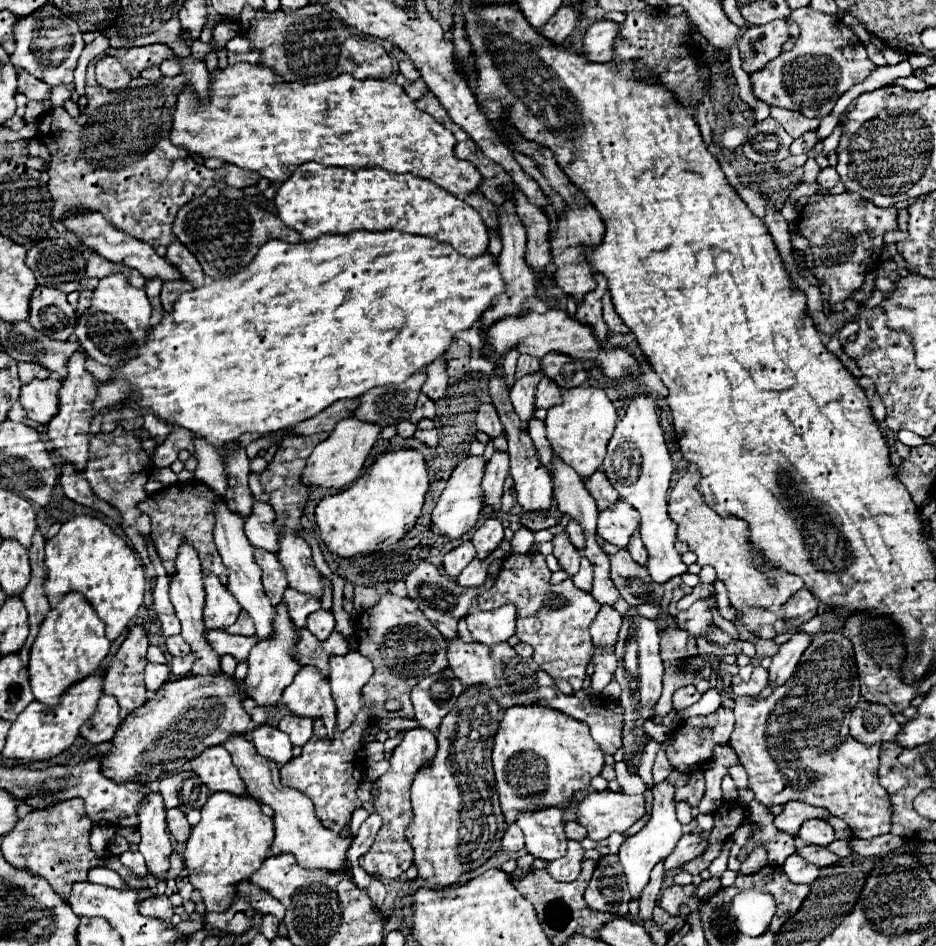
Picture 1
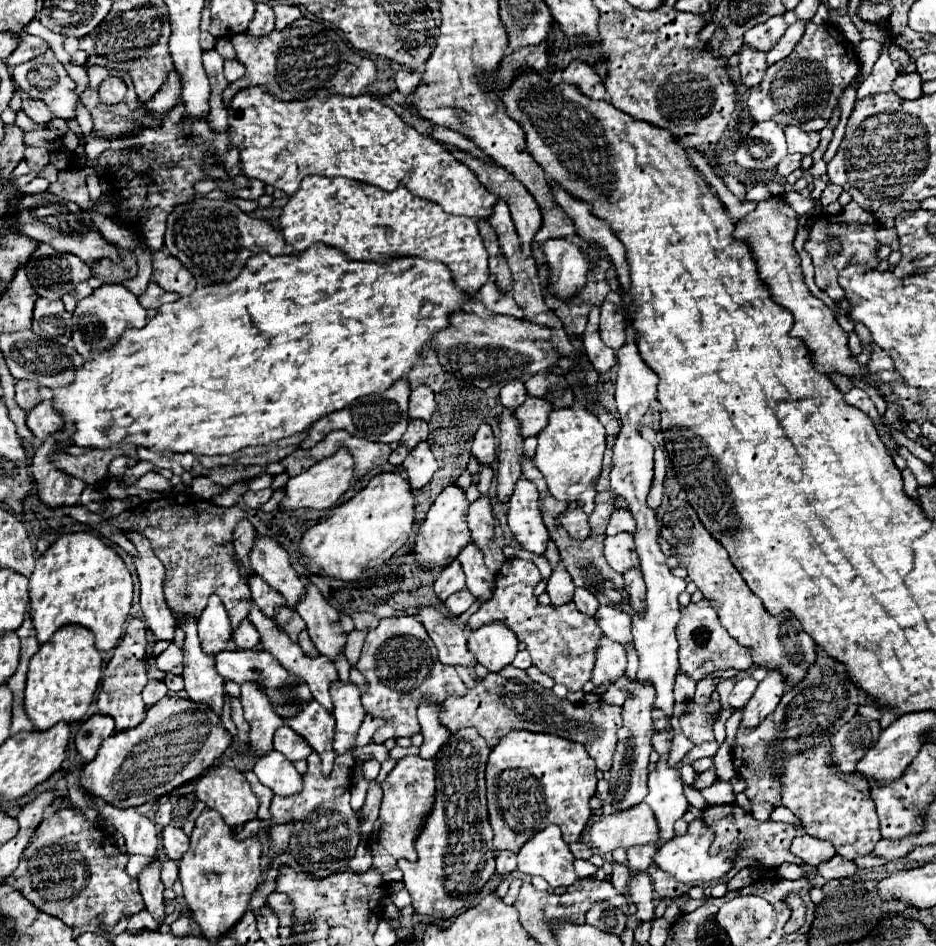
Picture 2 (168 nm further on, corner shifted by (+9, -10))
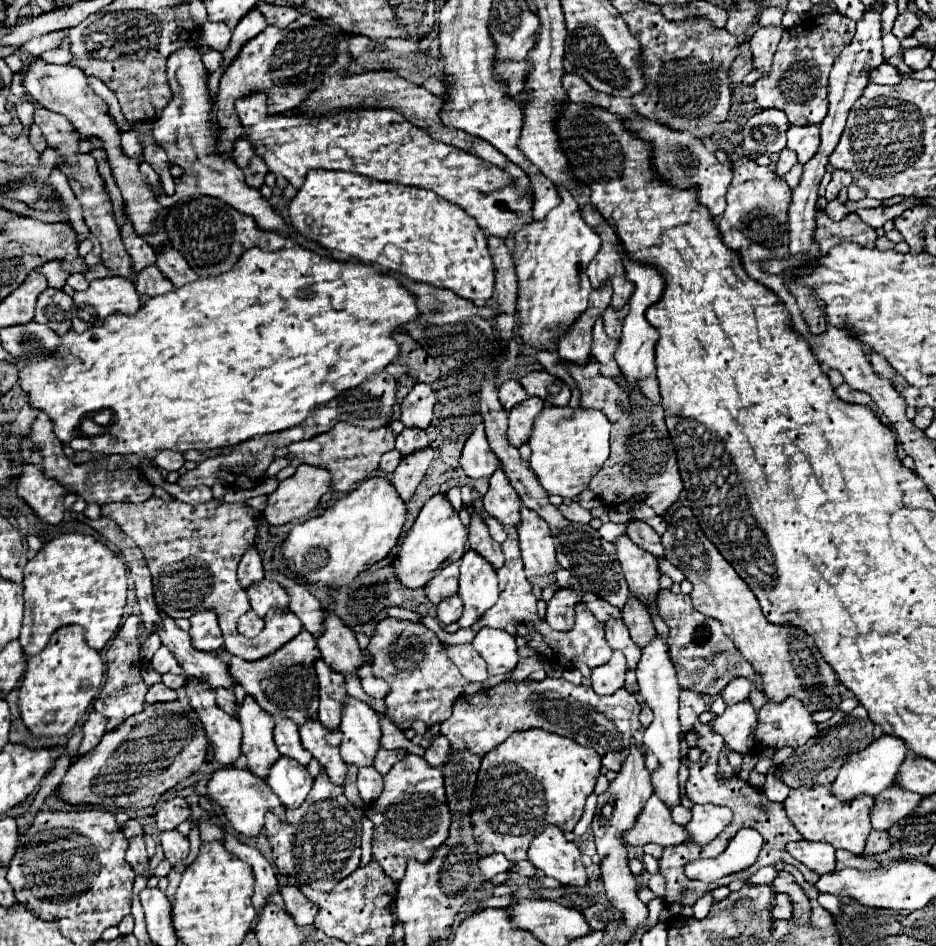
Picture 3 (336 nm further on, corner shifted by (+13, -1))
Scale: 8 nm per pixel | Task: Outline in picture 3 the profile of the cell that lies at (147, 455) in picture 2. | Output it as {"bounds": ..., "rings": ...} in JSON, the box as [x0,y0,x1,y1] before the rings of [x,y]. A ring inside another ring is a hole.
{"bounds":[154,451,184,471],"rings":[[[160,451],[154,457],[154,463],[160,469],[166,469],[166,471],[178,471],[184,465],[184,457],[180,453],[176,453],[176,451]]]}

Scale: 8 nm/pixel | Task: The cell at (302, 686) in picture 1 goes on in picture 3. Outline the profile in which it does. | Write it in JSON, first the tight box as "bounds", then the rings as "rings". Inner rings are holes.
{"bounds":[298,717,346,785],"rings":[[[312,717],[298,729],[304,749],[308,749],[320,761],[332,783],[342,785],[346,777],[346,763],[342,761],[338,751],[342,733],[338,729],[324,729],[324,725],[320,725],[318,719]]]}

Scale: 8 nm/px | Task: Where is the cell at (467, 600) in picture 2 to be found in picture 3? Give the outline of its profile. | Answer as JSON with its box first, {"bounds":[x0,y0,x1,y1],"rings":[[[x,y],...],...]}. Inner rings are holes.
{"bounds":[436,595,464,625],"rings":[[[452,595],[452,597],[446,597],[444,601],[440,601],[440,605],[436,607],[436,613],[438,613],[438,619],[448,625],[452,621],[458,621],[462,609],[464,607],[460,601],[460,595]]]}

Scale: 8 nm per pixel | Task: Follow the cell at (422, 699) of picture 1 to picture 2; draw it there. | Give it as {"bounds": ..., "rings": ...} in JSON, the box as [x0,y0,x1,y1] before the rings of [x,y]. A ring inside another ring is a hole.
{"bounds":[418,702,450,760],"rings":[[[424,702],[424,706],[420,706],[420,710],[418,710],[418,720],[422,726],[422,736],[424,736],[424,744],[420,746],[420,758],[424,758],[424,760],[434,758],[438,754],[438,750],[450,738],[448,730],[444,730],[444,726],[440,726],[436,714],[440,714],[440,706],[428,706],[428,702]]]}

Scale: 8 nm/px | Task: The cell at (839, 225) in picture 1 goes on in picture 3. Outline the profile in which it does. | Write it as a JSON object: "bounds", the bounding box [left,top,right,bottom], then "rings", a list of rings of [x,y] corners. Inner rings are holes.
{"bounds":[814,211,876,255],"rings":[[[818,211],[816,215],[814,243],[818,243],[822,255],[826,255],[830,247],[842,241],[854,241],[862,247],[874,247],[876,237],[876,231],[866,225],[856,213],[848,213],[842,221],[832,221],[824,211]]]}

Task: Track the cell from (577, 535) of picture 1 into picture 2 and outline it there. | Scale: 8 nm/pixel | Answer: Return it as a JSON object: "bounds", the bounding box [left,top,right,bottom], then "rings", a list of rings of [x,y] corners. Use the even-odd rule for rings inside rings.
{"bounds":[560,508,590,540],"rings":[[[574,508],[574,510],[568,510],[564,516],[562,516],[562,522],[560,522],[568,534],[572,534],[572,538],[580,540],[580,538],[588,538],[590,536],[590,524],[588,524],[588,516],[584,514],[582,508]]]}

